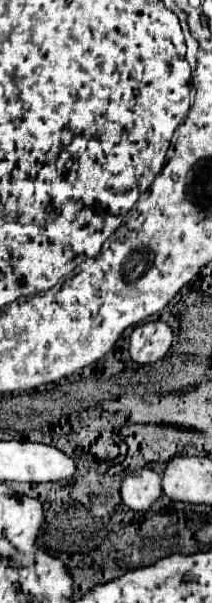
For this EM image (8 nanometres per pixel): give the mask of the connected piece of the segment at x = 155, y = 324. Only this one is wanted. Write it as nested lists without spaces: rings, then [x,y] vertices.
[[[147,321],[137,325],[129,335],[129,355],[135,363],[155,363],[163,359],[171,347],[173,331],[163,321]]]

